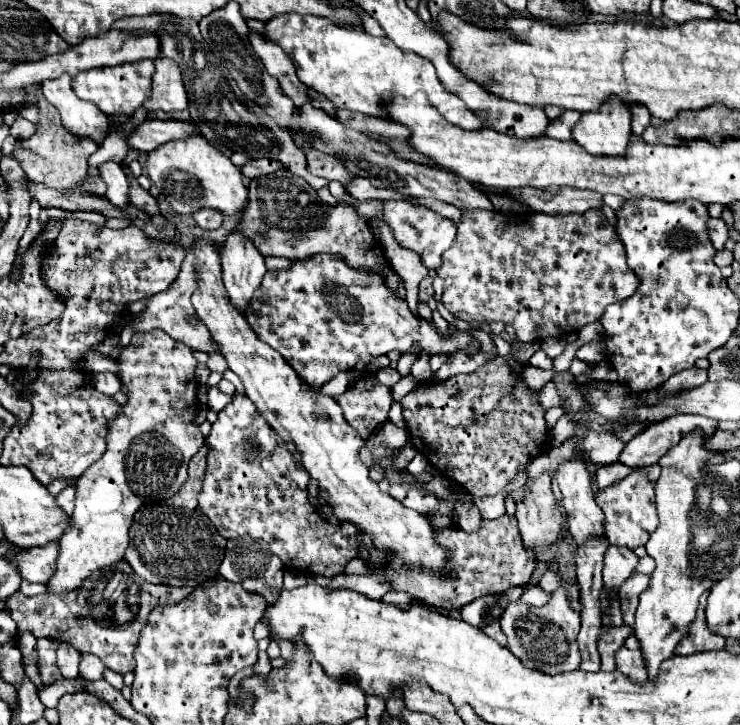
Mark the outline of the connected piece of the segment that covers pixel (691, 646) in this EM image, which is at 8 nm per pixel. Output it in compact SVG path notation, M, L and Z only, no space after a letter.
M703 595L699 599L697 617L691 623L687 637L683 637L683 643L679 643L679 647L675 649L675 655L691 655L691 653L697 653L697 651L723 649L723 637L715 635L713 631L707 631L705 607L707 607L707 595Z

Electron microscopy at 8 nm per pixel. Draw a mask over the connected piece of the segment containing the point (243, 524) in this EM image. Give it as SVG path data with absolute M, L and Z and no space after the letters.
M233 395L233 403L229 403L217 417L217 421L213 423L209 435L205 437L205 445L209 447L209 453L207 453L207 467L205 467L205 477L203 477L203 489L199 493L199 509L213 521L215 529L219 531L219 535L223 535L225 539L237 539L241 535L249 535L253 539L263 539L263 541L269 541L269 547L271 551L283 561L285 569L289 571L305 571L305 573L311 573L311 575L337 575L337 573L343 573L345 565L357 557L357 547L359 547L359 541L357 541L357 531L351 523L343 523L339 527L331 525L327 519L323 519L319 515L319 511L311 505L309 501L309 491L307 491L307 483L309 483L309 475L307 471L303 471L301 463L299 463L299 457L295 455L295 449L291 447L291 443L283 443L283 439L279 439L279 435L275 435L275 431L271 431L271 425L255 411L255 405L251 403L251 399L247 399L245 395Z

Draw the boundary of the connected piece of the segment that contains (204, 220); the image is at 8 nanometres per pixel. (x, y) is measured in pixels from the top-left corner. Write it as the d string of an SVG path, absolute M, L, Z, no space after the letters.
M195 211L195 215L191 217L201 229L217 229L223 221L223 215L219 215L219 211Z

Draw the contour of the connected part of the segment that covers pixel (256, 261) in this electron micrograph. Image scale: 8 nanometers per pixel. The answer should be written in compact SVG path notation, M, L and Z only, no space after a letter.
M231 229L221 249L221 267L231 303L245 311L255 289L261 285L263 275L267 273L263 255L255 251L255 245L249 239L243 239L235 229Z

